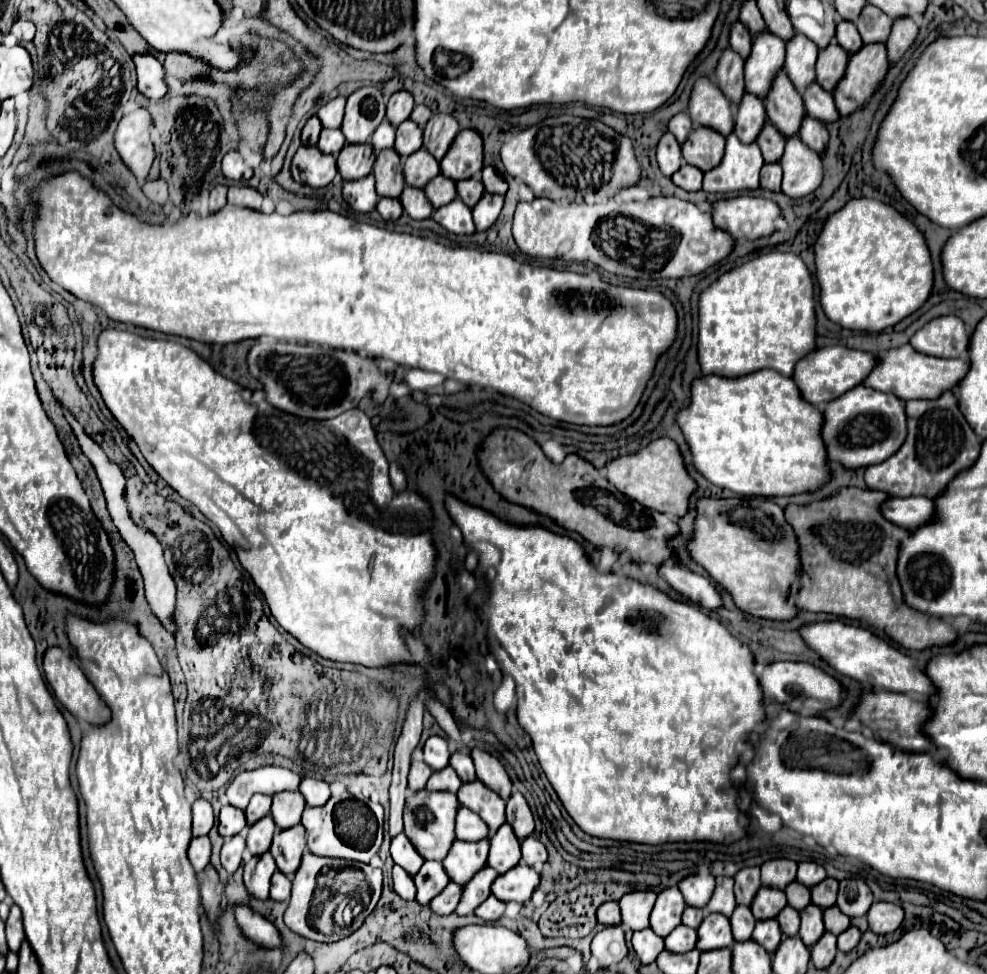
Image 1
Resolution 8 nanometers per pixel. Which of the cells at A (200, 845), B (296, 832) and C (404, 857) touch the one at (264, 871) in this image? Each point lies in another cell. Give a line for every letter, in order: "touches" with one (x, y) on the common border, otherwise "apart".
A: apart
B: touches (274, 860)
C: apart

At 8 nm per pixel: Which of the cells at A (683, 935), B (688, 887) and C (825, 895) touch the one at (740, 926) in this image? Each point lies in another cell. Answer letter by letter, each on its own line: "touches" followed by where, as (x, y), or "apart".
A: apart
B: apart
C: apart

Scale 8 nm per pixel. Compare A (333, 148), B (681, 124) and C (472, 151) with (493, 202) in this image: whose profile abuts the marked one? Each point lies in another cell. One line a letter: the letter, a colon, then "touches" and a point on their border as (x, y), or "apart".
A: apart
B: apart
C: apart

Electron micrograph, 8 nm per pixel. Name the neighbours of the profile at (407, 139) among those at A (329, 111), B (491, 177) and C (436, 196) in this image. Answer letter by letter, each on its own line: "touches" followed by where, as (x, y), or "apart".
A: apart
B: apart
C: apart

